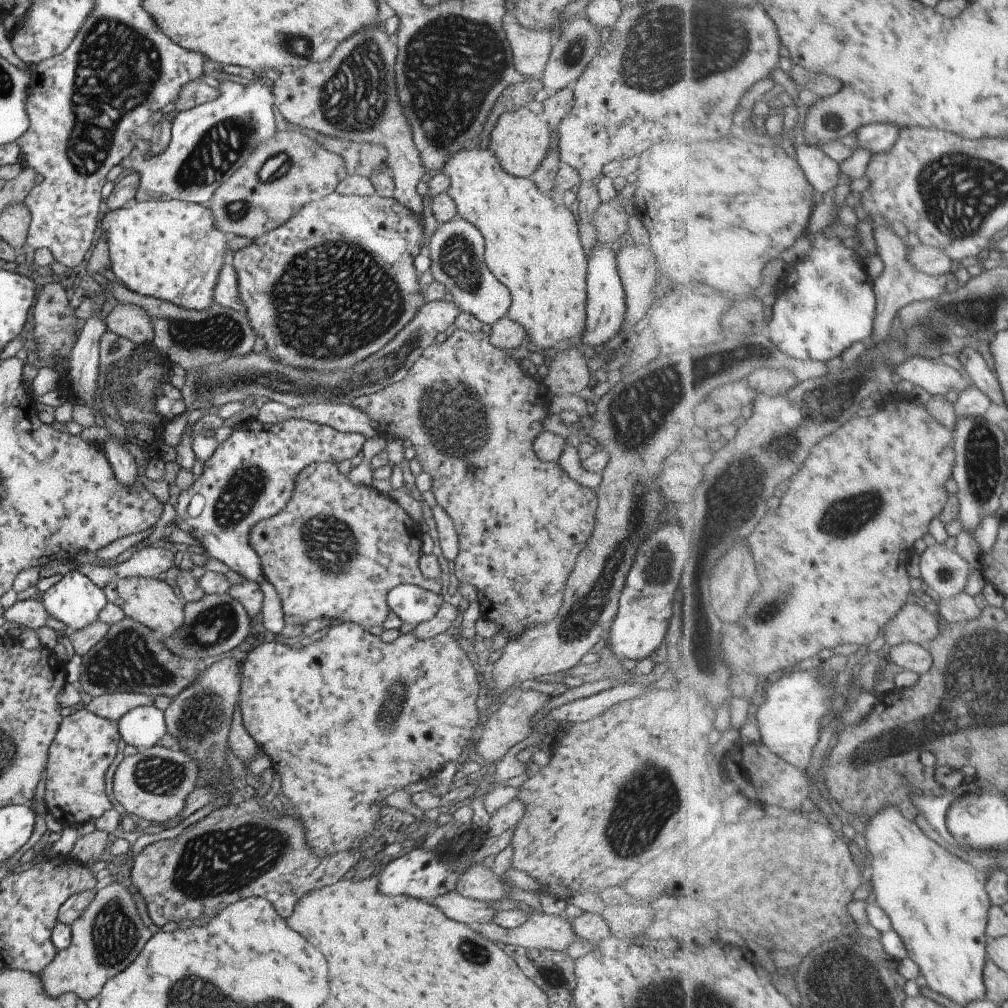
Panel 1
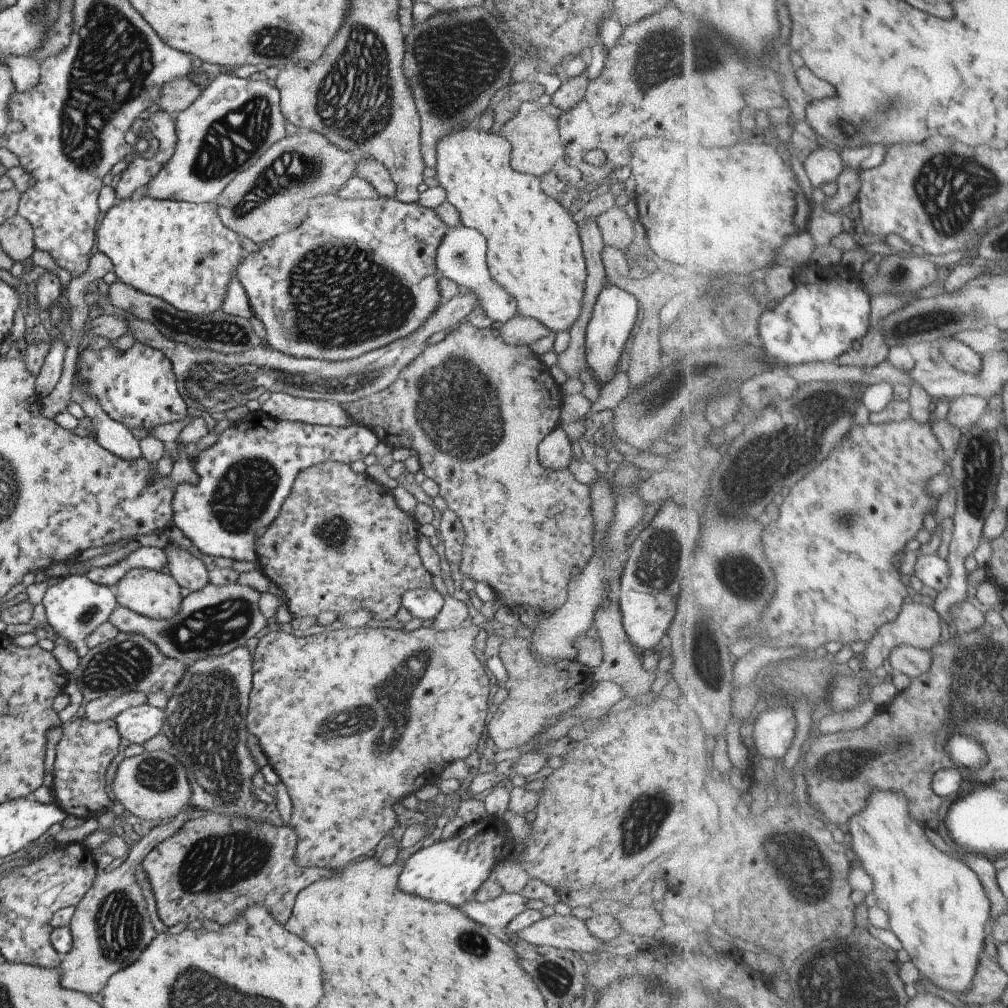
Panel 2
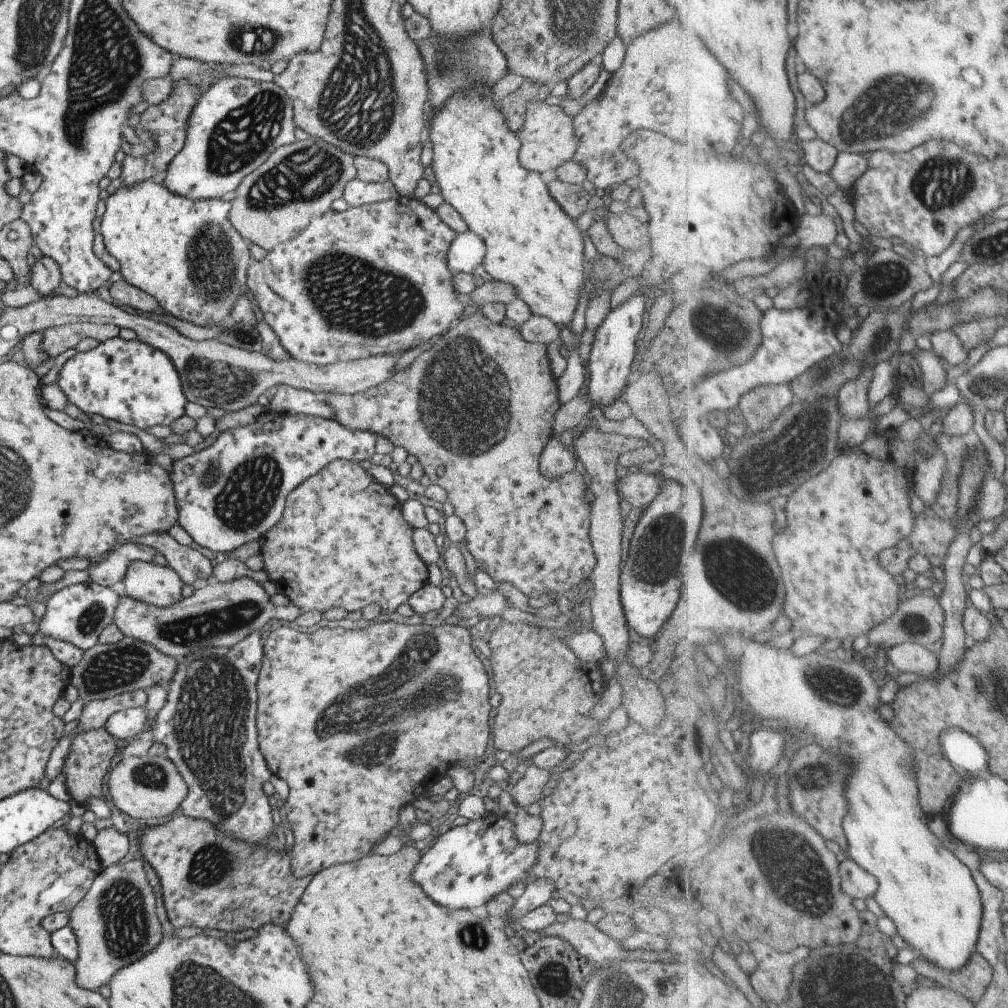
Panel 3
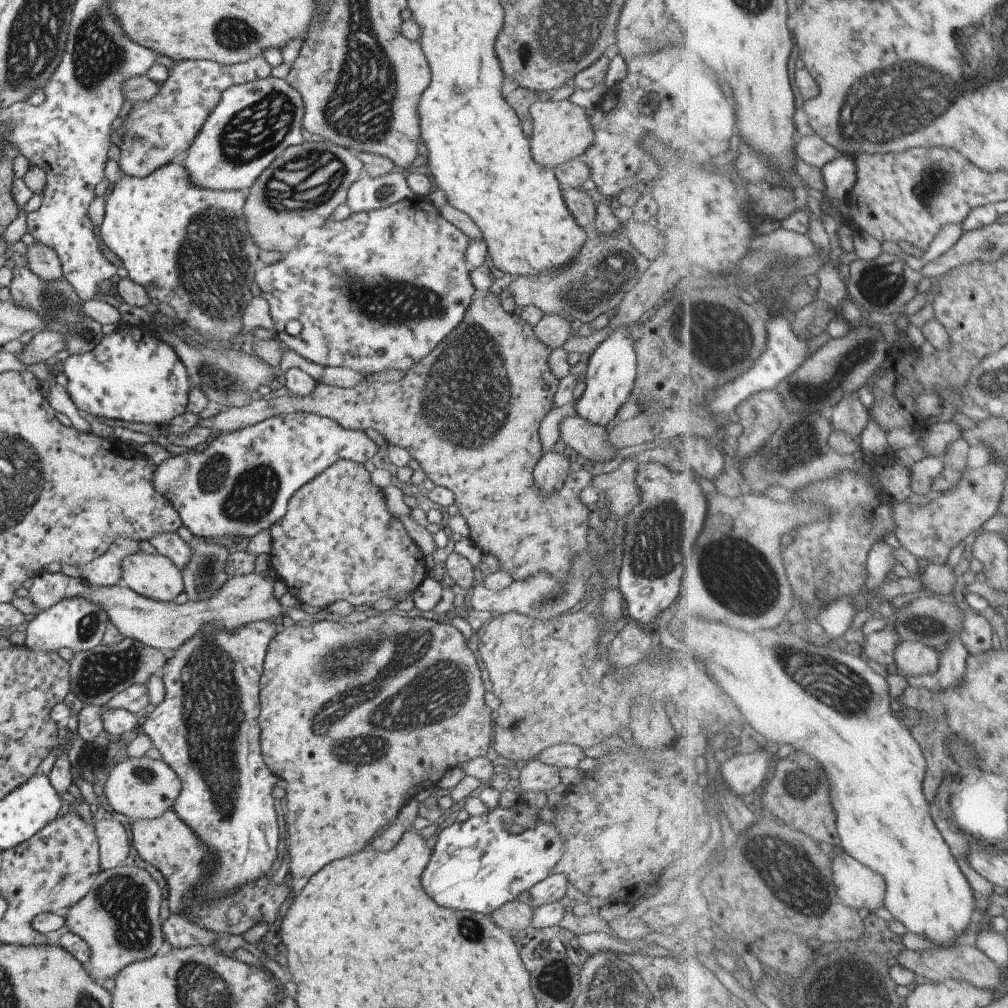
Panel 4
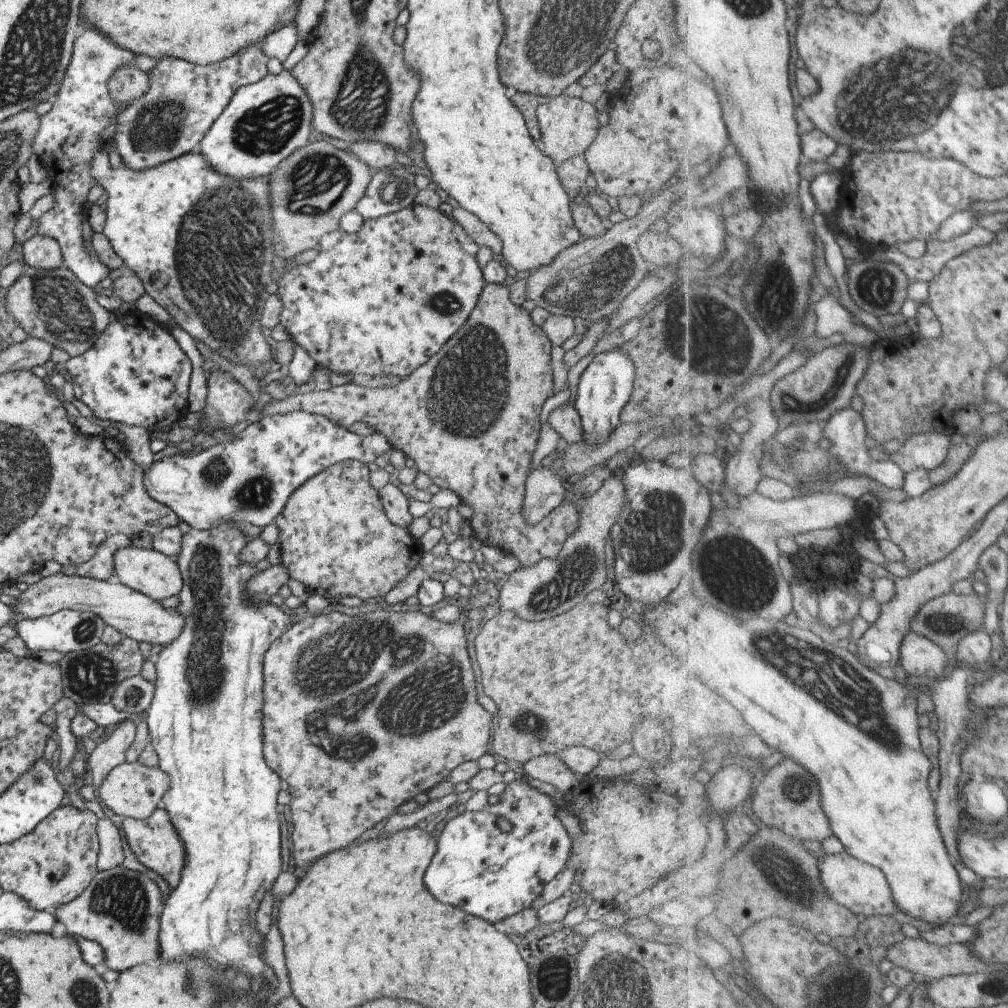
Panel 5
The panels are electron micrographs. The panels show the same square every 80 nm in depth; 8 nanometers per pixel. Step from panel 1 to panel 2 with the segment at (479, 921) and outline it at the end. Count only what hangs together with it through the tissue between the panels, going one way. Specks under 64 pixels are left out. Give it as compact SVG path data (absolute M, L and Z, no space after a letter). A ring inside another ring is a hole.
M502 893L489 902L477 903L474 901L459 904L459 906L455 906L455 910L465 914L475 924L481 924L489 930L498 931L507 926L513 920L513 916L526 910L525 904L527 904L527 899L517 893Z

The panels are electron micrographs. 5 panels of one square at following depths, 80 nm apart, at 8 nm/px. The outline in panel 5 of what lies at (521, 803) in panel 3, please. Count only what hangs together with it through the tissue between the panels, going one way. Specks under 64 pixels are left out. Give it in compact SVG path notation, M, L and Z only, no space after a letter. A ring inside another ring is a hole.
M555 753L531 758L523 763L523 771L527 780L549 783L558 791L563 790L563 794L577 786L576 774L563 764Z

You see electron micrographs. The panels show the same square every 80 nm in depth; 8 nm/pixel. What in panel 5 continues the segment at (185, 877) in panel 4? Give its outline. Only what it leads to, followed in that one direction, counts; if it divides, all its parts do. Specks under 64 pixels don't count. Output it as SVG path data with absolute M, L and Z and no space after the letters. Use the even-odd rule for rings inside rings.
M163 809L153 810L145 819L124 818L122 826L125 842L139 863L163 878L170 889L175 888L177 880L179 880L181 864L183 864L183 848L181 848L181 842L179 842L175 830L171 828L171 822Z

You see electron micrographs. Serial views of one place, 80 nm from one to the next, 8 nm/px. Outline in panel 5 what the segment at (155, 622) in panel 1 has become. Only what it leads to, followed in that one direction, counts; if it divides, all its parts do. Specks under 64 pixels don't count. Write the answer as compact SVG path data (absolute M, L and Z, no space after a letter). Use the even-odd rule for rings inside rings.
M132 545L119 548L113 554L113 575L112 580L156 602L171 596L178 596L182 588L177 564L175 564L173 559L164 556L153 548L145 550L145 548L137 548L137 546Z

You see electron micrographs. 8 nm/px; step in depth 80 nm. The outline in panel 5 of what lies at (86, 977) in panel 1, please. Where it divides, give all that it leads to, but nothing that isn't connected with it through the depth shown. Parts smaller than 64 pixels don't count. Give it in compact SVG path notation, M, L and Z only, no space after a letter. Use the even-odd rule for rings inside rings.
M120 865L98 871L77 898L61 904L52 912L55 921L65 926L67 932L101 946L101 964L121 973L133 966L160 958L157 936L161 910L161 894L155 882Z

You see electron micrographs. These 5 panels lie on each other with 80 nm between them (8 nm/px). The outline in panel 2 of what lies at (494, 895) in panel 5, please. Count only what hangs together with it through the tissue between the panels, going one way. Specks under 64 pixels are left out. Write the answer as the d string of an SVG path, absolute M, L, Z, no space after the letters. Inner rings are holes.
M486 816L474 823L473 827L463 828L445 840L429 840L424 847L403 861L403 868L395 880L399 892L409 892L411 896L450 906L459 906L475 901L477 888L492 876L491 868L502 859L508 859L512 841L506 835L503 820Z

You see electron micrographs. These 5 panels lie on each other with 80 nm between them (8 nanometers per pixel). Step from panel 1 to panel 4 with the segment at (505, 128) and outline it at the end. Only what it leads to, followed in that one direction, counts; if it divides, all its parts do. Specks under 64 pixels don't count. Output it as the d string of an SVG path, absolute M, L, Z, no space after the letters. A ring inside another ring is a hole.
M568 99L561 102L536 101L529 106L529 116L532 125L531 134L527 137L529 154L531 160L543 168L554 170L569 160L578 159L594 141L587 113Z

